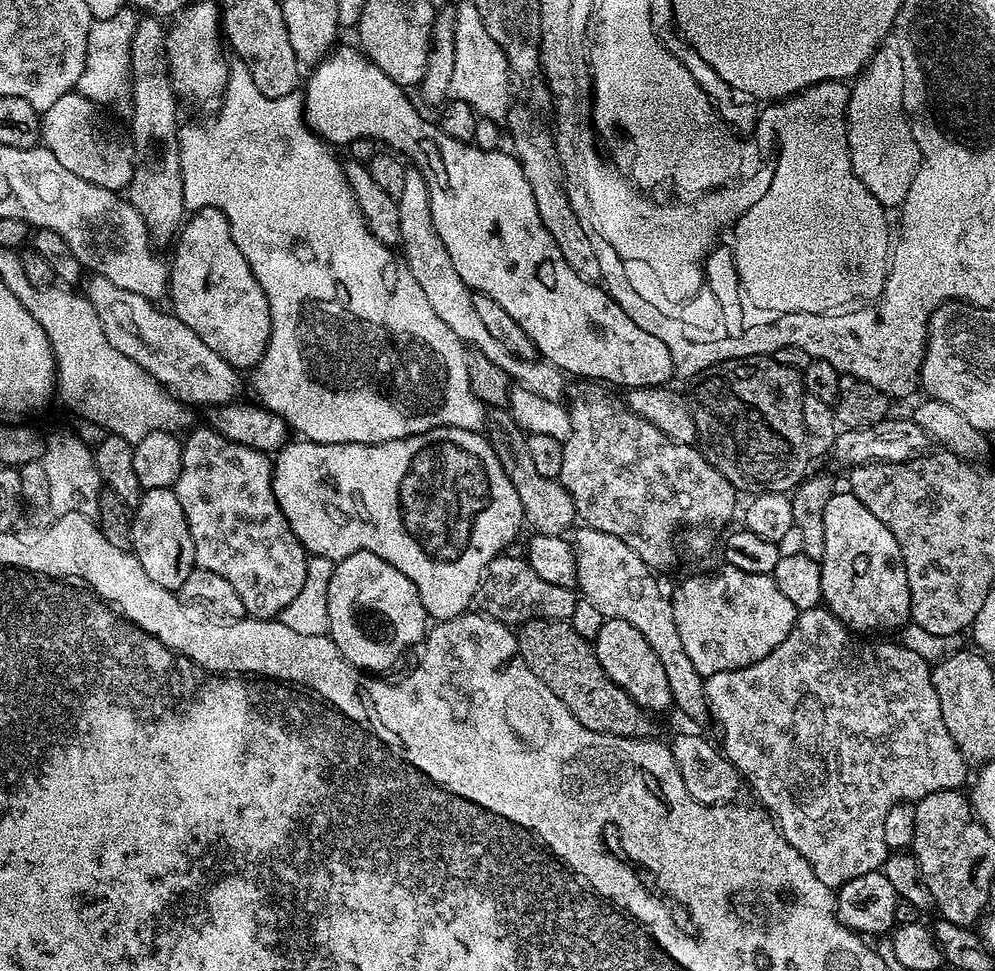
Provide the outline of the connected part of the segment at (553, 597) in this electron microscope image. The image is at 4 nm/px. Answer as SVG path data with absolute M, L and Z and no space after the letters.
M501 554L493 558L484 571L476 591L475 607L490 620L502 622L505 626L519 626L528 620L566 620L571 621L578 596L572 588L554 586L545 582L528 565L523 555Z

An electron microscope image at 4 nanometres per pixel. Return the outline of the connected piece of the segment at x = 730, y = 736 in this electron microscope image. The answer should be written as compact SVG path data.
M805 608L797 615L796 624L787 638L773 652L766 654L766 658L745 668L714 674L707 677L705 683L709 713L714 720L716 716L720 723L724 757L740 771L747 787L749 784L756 791L757 798L761 800L757 801L775 820L786 842L790 842L790 846L794 846L794 850L798 850L798 854L802 854L802 858L812 864L818 882L826 882L826 886L833 890L839 890L846 882L850 882L850 878L883 869L884 860L890 851L886 846L883 827L886 826L886 814L890 814L894 805L921 800L926 794L938 790L963 789L970 771L970 765L960 752L960 747L954 738L950 738L950 730L946 730L946 722L942 722L942 706L938 706L938 694L934 690L929 661L924 661L914 649L903 648L900 644L867 644L864 640L867 639L853 638L849 628L829 608Z

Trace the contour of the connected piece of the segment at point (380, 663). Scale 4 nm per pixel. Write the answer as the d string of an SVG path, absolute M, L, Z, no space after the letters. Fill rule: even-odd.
M355 552L333 567L328 609L332 641L340 652L348 652L348 656L356 660L356 667L368 664L368 668L384 668L384 664L388 664L388 660L392 660L392 656L404 648L404 644L412 648L412 640L416 640L416 636L425 636L430 624L430 617L422 606L422 598L414 582L410 582L402 570L390 566L390 562L378 558L378 554L373 552Z

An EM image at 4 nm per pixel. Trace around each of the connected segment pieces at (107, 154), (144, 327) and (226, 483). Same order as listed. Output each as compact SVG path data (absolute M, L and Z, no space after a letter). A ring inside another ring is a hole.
M77 91L67 92L41 113L41 141L66 170L104 189L121 191L133 176L132 146L101 112L98 104Z
M89 275L86 295L94 306L102 330L112 346L126 354L138 366L150 373L173 396L192 406L196 404L231 404L240 392L241 373L226 362L190 326L186 326L171 311L162 312L153 301L142 298L122 286L114 286L110 278Z
M211 426L193 427L187 436L182 444L182 474L178 474L174 491L178 502L182 502L182 510L186 510L197 565L226 578L238 598L242 598L242 606L249 617L257 620L279 617L298 590L302 590L309 553L305 552L302 542L298 542L294 530L290 530L290 522L286 522L276 501L272 489L273 461L250 446L230 442Z

